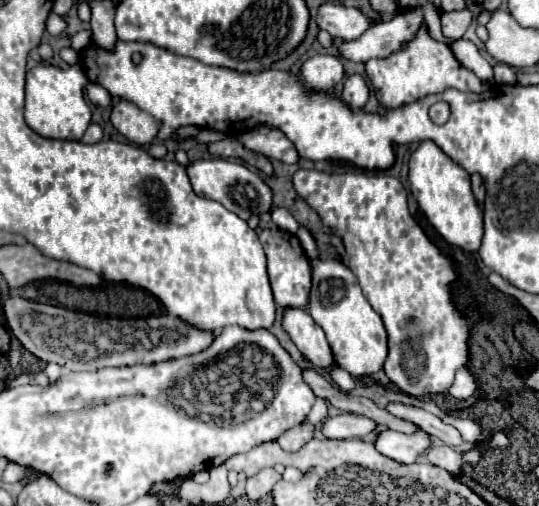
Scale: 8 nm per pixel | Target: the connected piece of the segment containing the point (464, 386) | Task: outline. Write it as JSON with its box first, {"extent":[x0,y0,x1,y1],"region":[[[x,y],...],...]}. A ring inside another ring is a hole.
{"extent":[448,370,478,400],"region":[[[462,370],[462,372],[456,374],[456,380],[448,388],[448,394],[452,394],[458,400],[466,400],[466,398],[470,398],[476,392],[476,388],[478,388],[478,384],[476,384],[474,374],[468,372],[468,370]]]}

